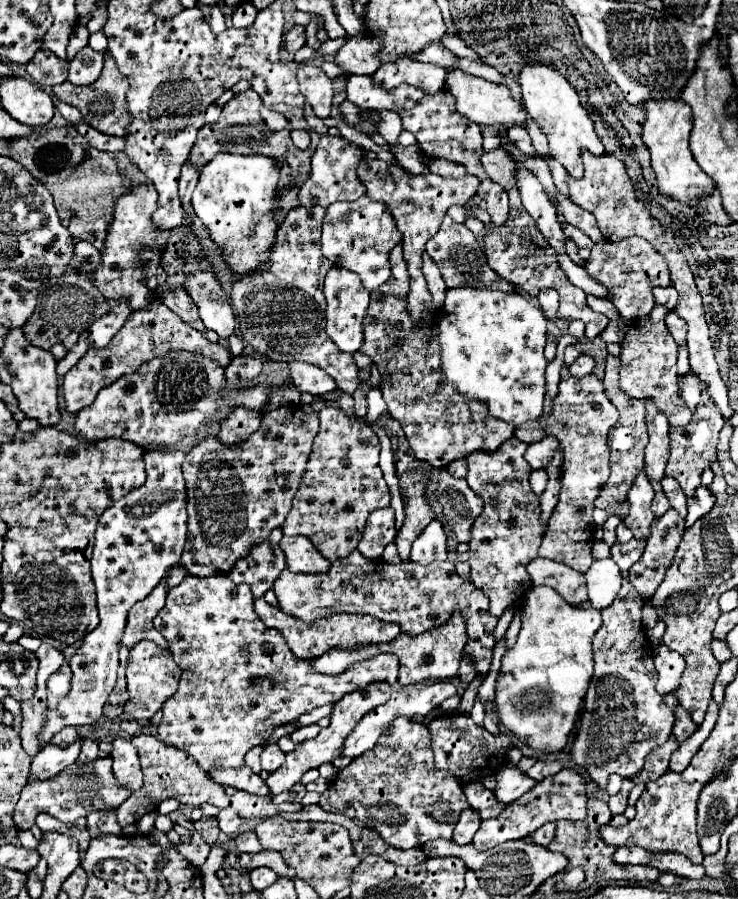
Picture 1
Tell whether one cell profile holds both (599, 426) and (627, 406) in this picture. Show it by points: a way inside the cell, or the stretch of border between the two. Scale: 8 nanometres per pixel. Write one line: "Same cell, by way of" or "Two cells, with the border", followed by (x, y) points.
Two cells, with the border (594, 506), (600, 490), (604, 488), (610, 477), (608, 434), (616, 426), (620, 417), (617, 408), (605, 395), (602, 380)

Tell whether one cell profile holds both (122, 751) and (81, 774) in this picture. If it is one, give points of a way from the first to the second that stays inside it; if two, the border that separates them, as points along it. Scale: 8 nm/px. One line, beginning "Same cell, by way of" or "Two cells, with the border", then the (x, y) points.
Two cells, with the border (110, 756), (110, 758), (112, 759), (112, 770), (114, 776), (117, 777), (117, 781), (119, 781), (119, 783), (123, 787), (130, 789), (132, 792)

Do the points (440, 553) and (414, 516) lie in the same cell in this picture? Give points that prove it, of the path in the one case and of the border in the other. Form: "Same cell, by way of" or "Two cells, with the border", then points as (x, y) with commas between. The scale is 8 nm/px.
Two cells, with the border (409, 560), (413, 541), (416, 541), (421, 531), (434, 520)

